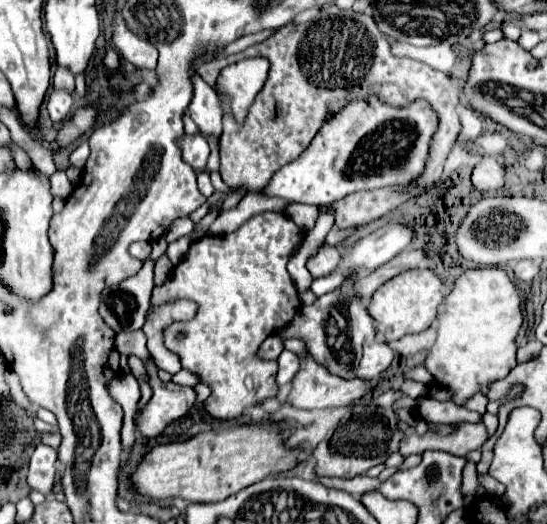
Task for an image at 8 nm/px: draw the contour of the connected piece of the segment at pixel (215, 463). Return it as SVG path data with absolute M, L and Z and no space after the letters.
M207 429L185 441L155 445L129 475L131 487L151 499L181 497L191 503L217 503L265 479L269 473L297 465L297 449L287 449L279 431L259 429Z

